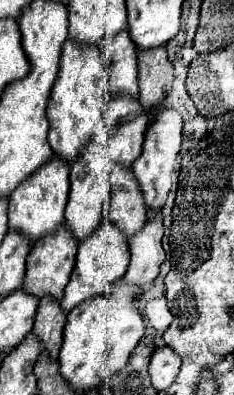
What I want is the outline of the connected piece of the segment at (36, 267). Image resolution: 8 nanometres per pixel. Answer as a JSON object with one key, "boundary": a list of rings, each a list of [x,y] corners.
{"boundary":[[[63,222],[53,234],[43,236],[43,240],[39,240],[31,248],[31,252],[27,256],[27,272],[25,272],[25,280],[23,280],[23,290],[29,294],[35,294],[39,298],[51,294],[53,298],[61,300],[63,288],[67,286],[69,276],[75,266],[75,256],[77,256],[77,240],[75,240],[75,236],[71,236],[71,232],[67,230],[67,224]]]}

